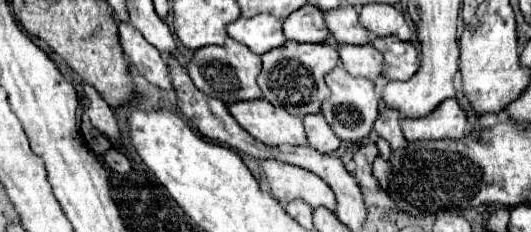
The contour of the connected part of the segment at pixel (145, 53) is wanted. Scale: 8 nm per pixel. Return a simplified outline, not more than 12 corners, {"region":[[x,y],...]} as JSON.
{"region":[[130,23],[120,45],[142,77],[174,89],[162,55]]}

